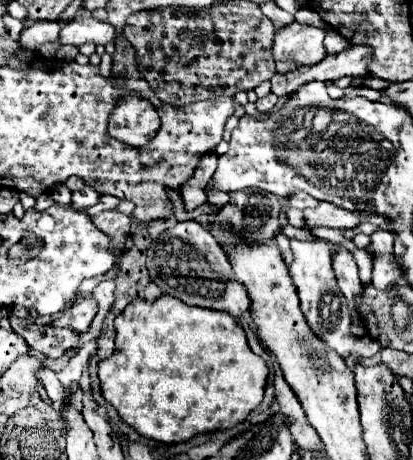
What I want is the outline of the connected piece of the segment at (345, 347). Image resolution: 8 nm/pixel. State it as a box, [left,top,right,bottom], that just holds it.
[289,238,381,360]

